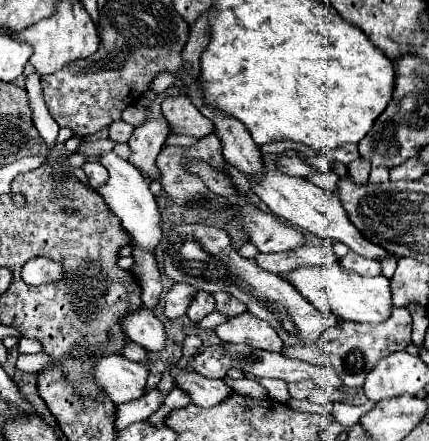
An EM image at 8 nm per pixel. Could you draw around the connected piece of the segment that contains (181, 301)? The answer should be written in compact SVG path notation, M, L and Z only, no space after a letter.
M174 283L174 287L168 291L166 295L166 307L164 313L168 319L178 319L182 315L186 315L194 293L198 293L198 289L194 289L194 285L186 285L186 283Z

